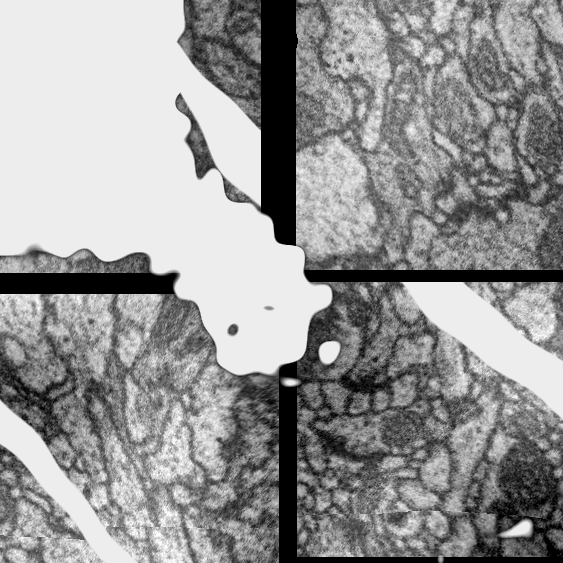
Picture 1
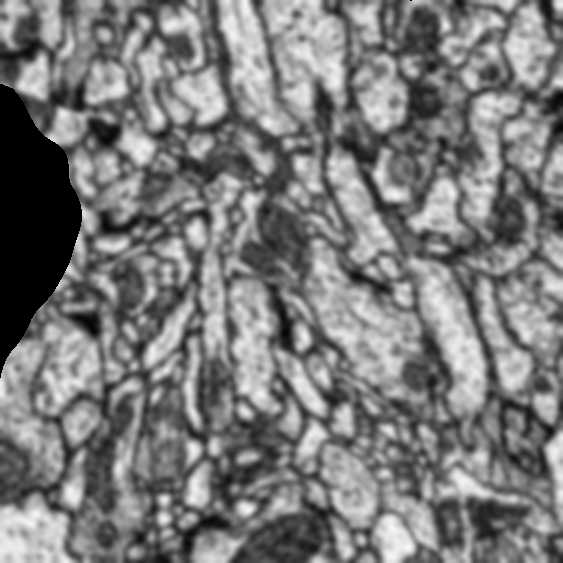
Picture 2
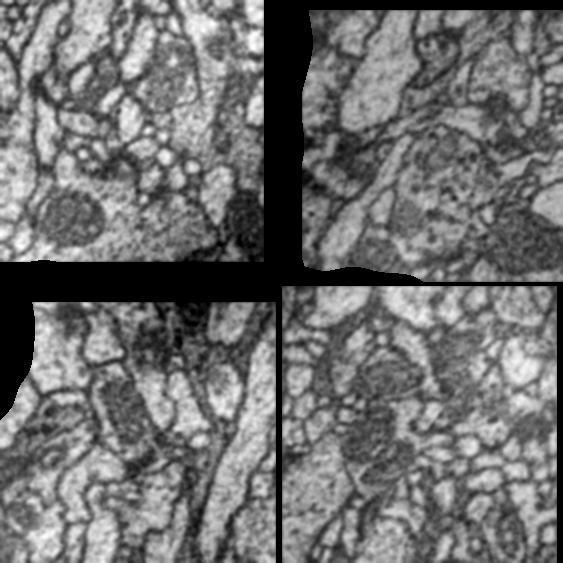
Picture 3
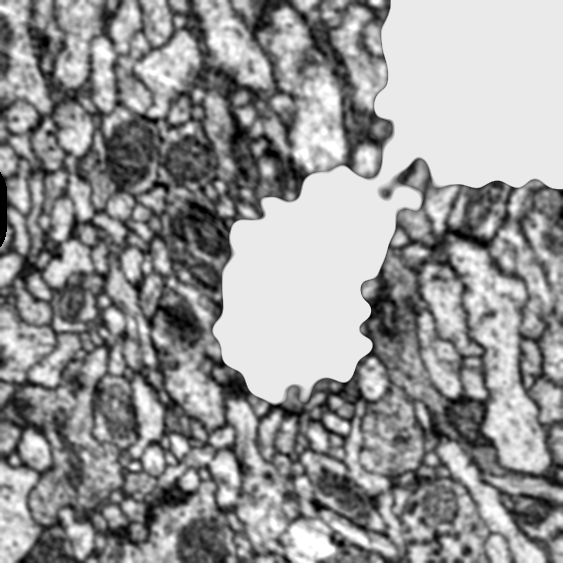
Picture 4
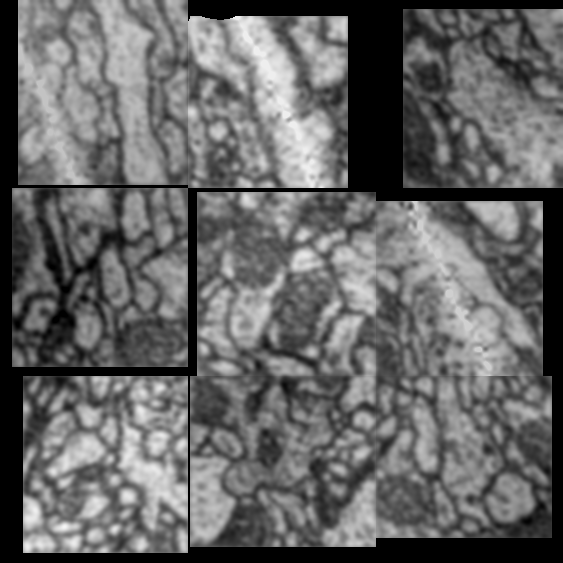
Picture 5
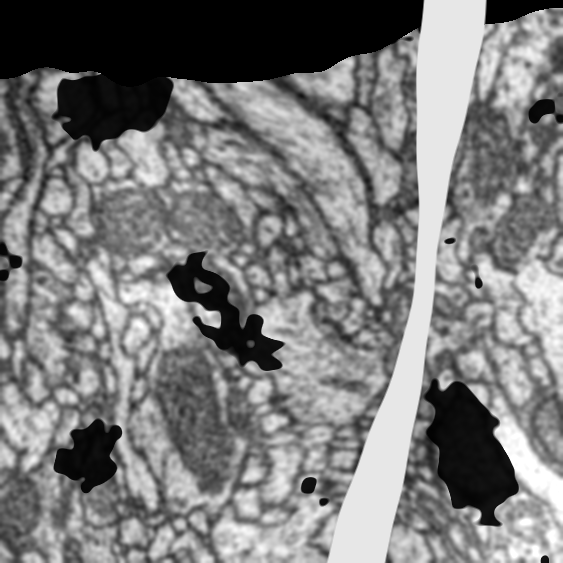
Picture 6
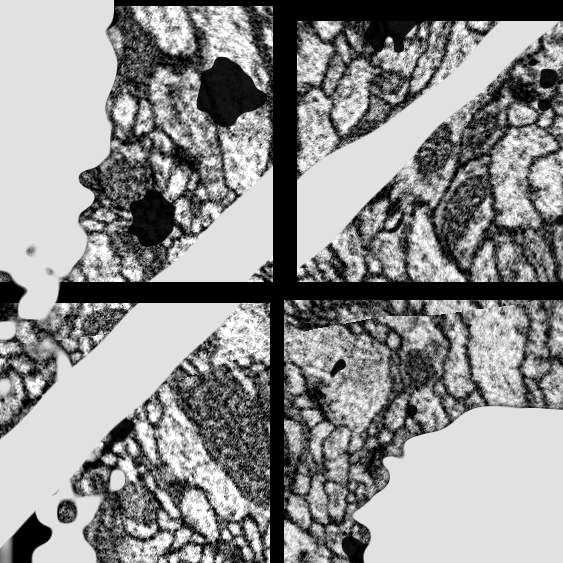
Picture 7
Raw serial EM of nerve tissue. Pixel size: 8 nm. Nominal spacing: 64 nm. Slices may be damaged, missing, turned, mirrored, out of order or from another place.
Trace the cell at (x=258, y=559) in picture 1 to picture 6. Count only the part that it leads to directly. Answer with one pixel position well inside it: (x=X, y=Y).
(x=480, y=314)

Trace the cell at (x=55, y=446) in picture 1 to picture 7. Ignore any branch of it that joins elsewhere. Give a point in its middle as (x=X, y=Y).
(x=208, y=212)

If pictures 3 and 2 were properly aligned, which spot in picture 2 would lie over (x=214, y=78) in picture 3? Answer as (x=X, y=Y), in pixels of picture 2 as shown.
(x=119, y=454)

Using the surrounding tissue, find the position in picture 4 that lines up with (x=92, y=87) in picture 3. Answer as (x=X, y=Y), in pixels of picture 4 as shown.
(x=186, y=429)

